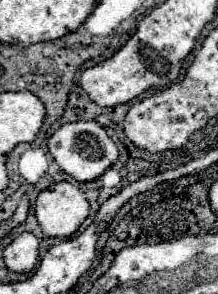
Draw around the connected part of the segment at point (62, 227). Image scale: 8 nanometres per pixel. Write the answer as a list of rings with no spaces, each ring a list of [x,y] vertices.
[[[58,182],[46,188],[36,198],[36,218],[46,236],[68,238],[90,212],[88,200],[78,186]]]

